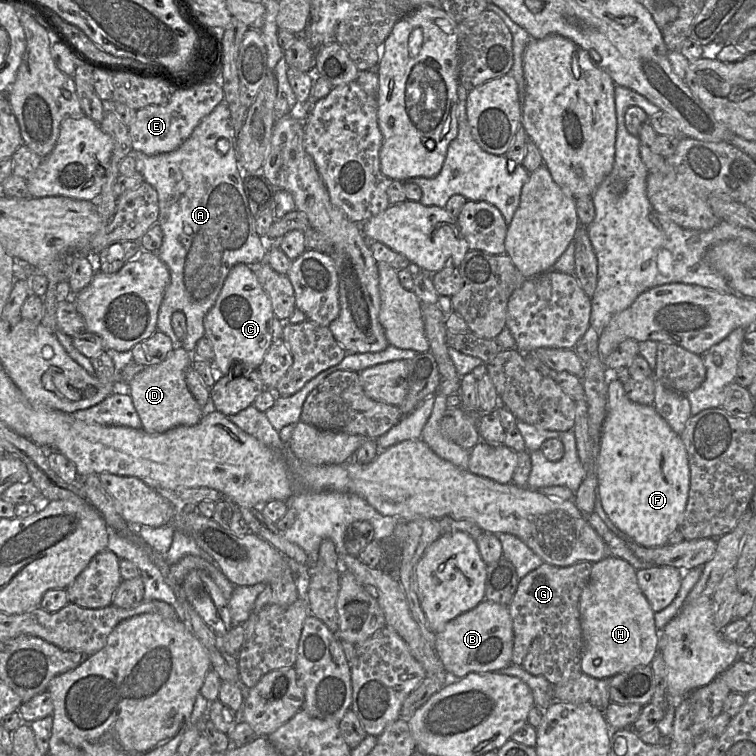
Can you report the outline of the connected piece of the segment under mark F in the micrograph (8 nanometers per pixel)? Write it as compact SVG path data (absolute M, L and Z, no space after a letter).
M611 379L598 458L598 493L602 507L611 521L641 546L663 546L682 522L689 490L690 467L680 435L670 428L654 406L632 402L625 394L624 384L617 379Z

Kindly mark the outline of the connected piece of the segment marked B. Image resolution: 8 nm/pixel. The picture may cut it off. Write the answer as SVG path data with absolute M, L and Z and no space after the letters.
M483 600L436 633L435 651L451 679L461 679L471 672L495 672L508 667L513 644L513 621L508 606Z

